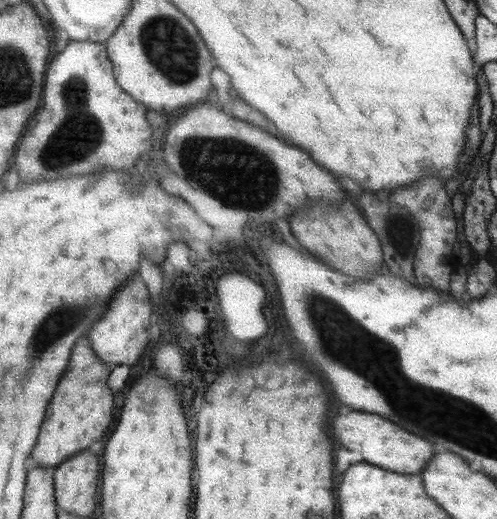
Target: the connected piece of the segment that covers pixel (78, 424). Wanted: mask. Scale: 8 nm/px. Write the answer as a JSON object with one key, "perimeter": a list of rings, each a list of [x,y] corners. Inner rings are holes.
{"perimeter":[[[89,334],[81,336],[77,348],[73,350],[73,362],[69,364],[67,374],[59,384],[57,396],[49,406],[49,416],[43,424],[39,444],[33,452],[33,458],[41,468],[59,468],[69,458],[91,450],[95,440],[103,438],[115,418],[115,390],[109,384],[111,376],[113,368],[95,352]]]}

